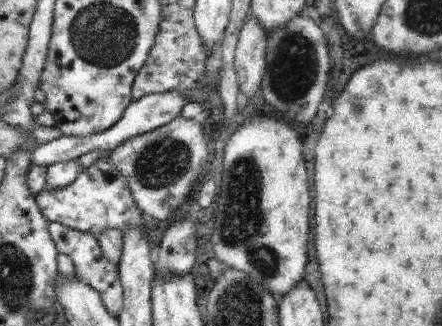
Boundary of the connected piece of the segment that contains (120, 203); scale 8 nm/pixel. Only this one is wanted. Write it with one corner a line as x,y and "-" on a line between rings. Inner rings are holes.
106,156
90,164
89,168
81,169
79,176
71,184
56,189
49,189
46,186
45,189
36,194
35,198
41,214
43,214
49,223
59,223
63,226
80,230
81,232
87,231
93,233
95,236
103,232
103,229
106,228
116,228
123,232
129,225
139,227
143,234
145,234
144,231
147,231
146,233
149,232
149,229
146,230
142,227
145,221
143,218
146,215
141,216
143,212
133,200
125,177
111,164
111,161

